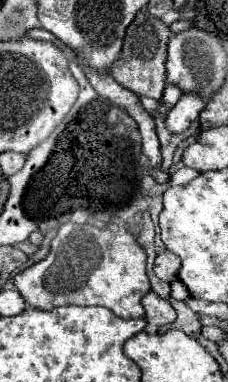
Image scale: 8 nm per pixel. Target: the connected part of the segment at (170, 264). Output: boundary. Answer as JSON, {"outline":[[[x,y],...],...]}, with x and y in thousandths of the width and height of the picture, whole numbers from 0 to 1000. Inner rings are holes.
{"outline":[[[711,657],[684,683],[675,683],[675,715],[711,730],[711,736],[772,736],[781,715],[789,715],[789,678],[763,662]]]}

